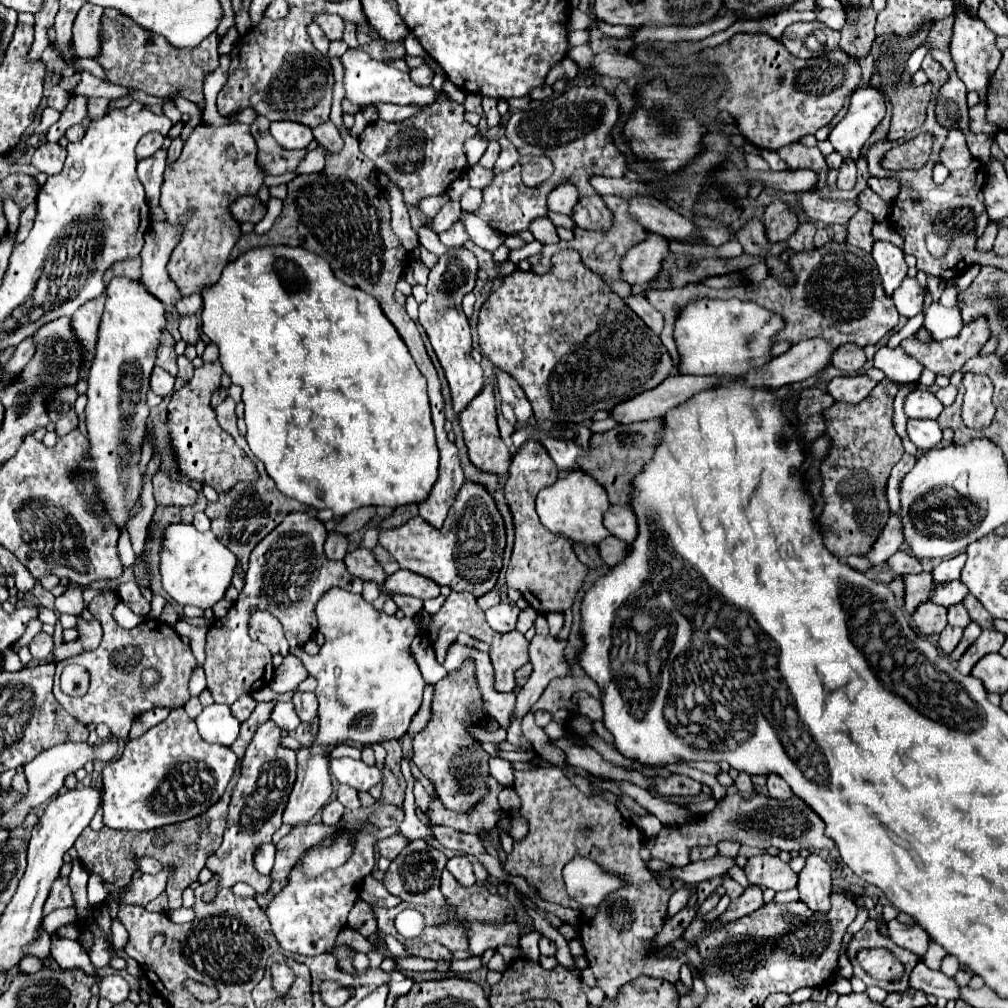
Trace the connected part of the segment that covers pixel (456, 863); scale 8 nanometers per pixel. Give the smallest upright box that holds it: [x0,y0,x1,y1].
[446,856,476,886]

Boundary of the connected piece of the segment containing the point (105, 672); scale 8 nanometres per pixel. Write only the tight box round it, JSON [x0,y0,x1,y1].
[54,592,196,738]

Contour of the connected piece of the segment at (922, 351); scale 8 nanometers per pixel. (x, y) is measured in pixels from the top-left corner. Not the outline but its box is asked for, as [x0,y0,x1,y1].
[900,316,990,376]

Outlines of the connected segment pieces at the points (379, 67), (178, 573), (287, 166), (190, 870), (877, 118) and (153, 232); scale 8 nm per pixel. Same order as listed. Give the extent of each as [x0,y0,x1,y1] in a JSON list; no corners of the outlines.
[[344,48,440,106],[160,524,236,610],[250,116,306,174],[74,702,274,910],[828,86,884,160],[140,210,192,308]]

